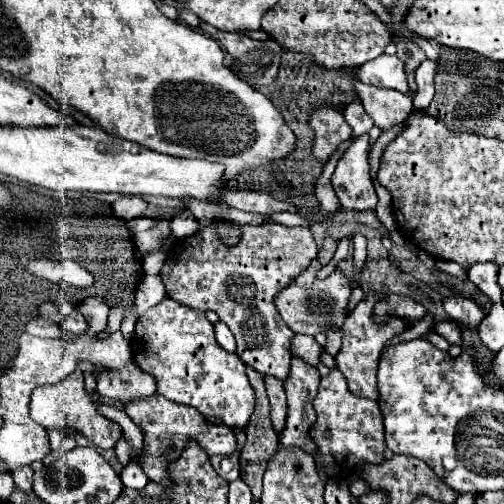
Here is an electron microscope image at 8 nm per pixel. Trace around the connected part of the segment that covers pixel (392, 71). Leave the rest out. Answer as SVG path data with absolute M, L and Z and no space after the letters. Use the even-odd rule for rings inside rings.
M382 54L380 58L374 58L372 62L366 62L358 68L358 80L364 84L372 84L378 88L392 88L402 94L410 94L410 86L406 80L404 62L396 56Z

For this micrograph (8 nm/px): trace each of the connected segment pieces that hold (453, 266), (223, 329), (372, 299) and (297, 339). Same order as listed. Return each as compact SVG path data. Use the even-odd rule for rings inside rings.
M438 260L438 262L436 262L436 268L442 270L442 272L446 272L446 274L452 276L452 278L458 278L458 280L466 280L466 278L468 278L468 276L466 276L466 270L464 270L460 264L456 264L456 262Z
M218 322L218 324L214 326L214 330L216 330L216 340L218 340L218 344L220 344L224 350L228 350L228 352L236 352L236 340L234 340L234 334L228 330L228 326L226 326L224 322Z
M366 292L364 294L364 298L356 304L356 308L348 314L348 318L344 322L344 328L342 328L342 332L344 332L342 348L334 356L336 368L344 374L346 382L348 382L348 390L352 394L356 394L360 398L368 398L368 400L378 400L380 398L380 392L378 392L378 386L376 386L376 366L378 366L378 358L380 358L384 346L392 338L404 334L412 326L412 322L408 322L408 320L404 320L404 318L400 318L396 314L388 314L384 318L384 322L378 324L374 320L374 316L376 316L374 314L374 306L382 298L384 298L382 292Z
M294 336L292 338L292 356L298 356L300 360L308 362L310 366L316 366L320 362L320 352L324 350L312 336Z

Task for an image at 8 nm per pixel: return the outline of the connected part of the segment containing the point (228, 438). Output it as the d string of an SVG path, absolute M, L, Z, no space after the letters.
M160 394L148 396L144 402L122 402L126 416L144 430L144 474L148 474L148 480L160 484L160 486L174 486L174 480L170 476L170 464L180 458L184 452L184 446L188 446L190 440L198 442L200 448L208 456L216 454L232 454L236 450L236 438L234 432L224 424L208 422L200 416L198 410L192 410L190 406L182 406L176 402L166 400Z

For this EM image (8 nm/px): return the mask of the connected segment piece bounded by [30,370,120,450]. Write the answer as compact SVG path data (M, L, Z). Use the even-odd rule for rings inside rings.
M76 370L74 374L70 374L68 378L64 378L62 382L54 384L54 386L36 388L30 396L30 418L44 428L56 428L64 434L82 434L90 442L94 442L94 446L108 450L120 438L120 426L112 424L108 418L100 416L100 412L94 408L92 400L88 398L88 394L84 390L82 376L84 376L82 370Z

